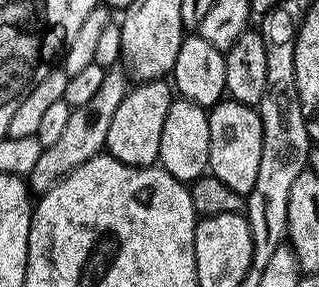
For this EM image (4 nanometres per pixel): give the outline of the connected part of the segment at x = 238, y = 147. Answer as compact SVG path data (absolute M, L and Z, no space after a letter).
M223 98L208 112L208 162L209 175L220 178L224 186L236 190L236 194L246 196L256 183L256 173L260 170L260 150L262 149L262 119L257 107L241 104L229 98Z

